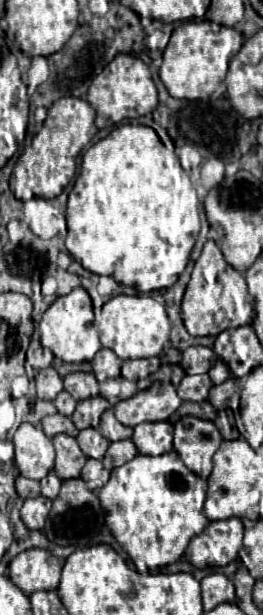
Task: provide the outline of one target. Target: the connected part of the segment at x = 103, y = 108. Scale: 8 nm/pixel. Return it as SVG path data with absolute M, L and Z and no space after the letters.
M116 54L116 58L92 80L88 90L88 102L96 110L96 126L104 128L152 112L158 106L158 92L150 68L140 58L132 54Z

